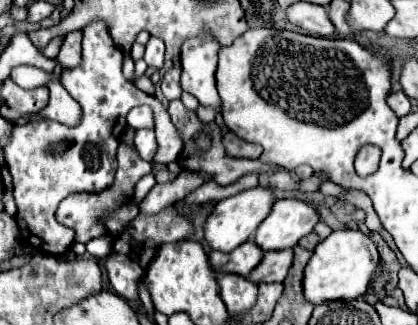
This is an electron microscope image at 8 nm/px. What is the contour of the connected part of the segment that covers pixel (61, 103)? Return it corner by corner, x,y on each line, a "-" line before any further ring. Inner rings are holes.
58,79
48,83
48,89
50,89
50,103
40,111
40,115
66,125
78,125
80,121
78,101
60,85

